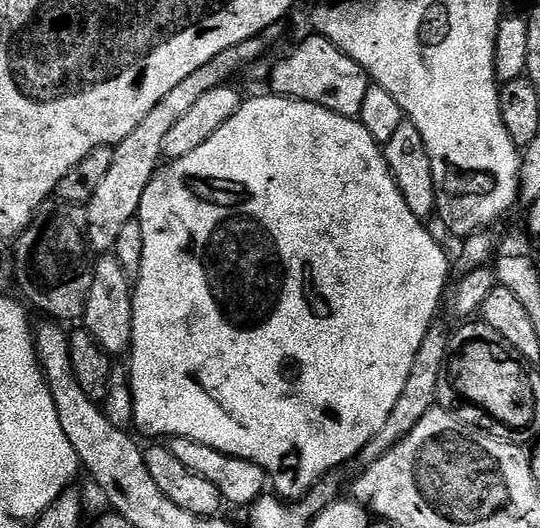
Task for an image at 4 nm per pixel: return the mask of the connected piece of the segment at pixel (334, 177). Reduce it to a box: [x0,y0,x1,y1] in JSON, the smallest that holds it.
[127,96,449,502]

